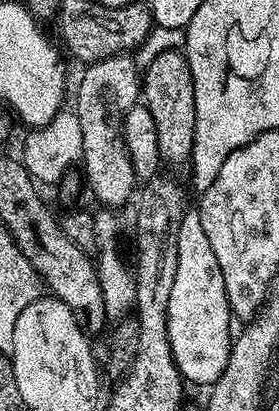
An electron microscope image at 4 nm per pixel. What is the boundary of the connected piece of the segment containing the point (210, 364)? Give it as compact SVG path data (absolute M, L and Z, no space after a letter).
M196 206L187 207L177 233L177 266L168 300L168 332L174 363L189 385L209 387L224 372L230 355L233 318L224 287L224 274L205 235L199 210Z

